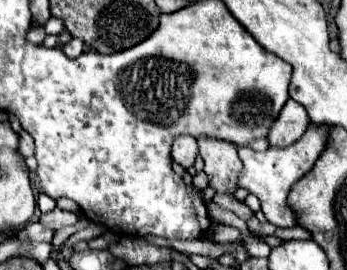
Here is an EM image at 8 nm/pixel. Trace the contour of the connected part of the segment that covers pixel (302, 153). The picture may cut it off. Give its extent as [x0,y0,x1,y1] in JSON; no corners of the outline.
[238,124,328,228]

